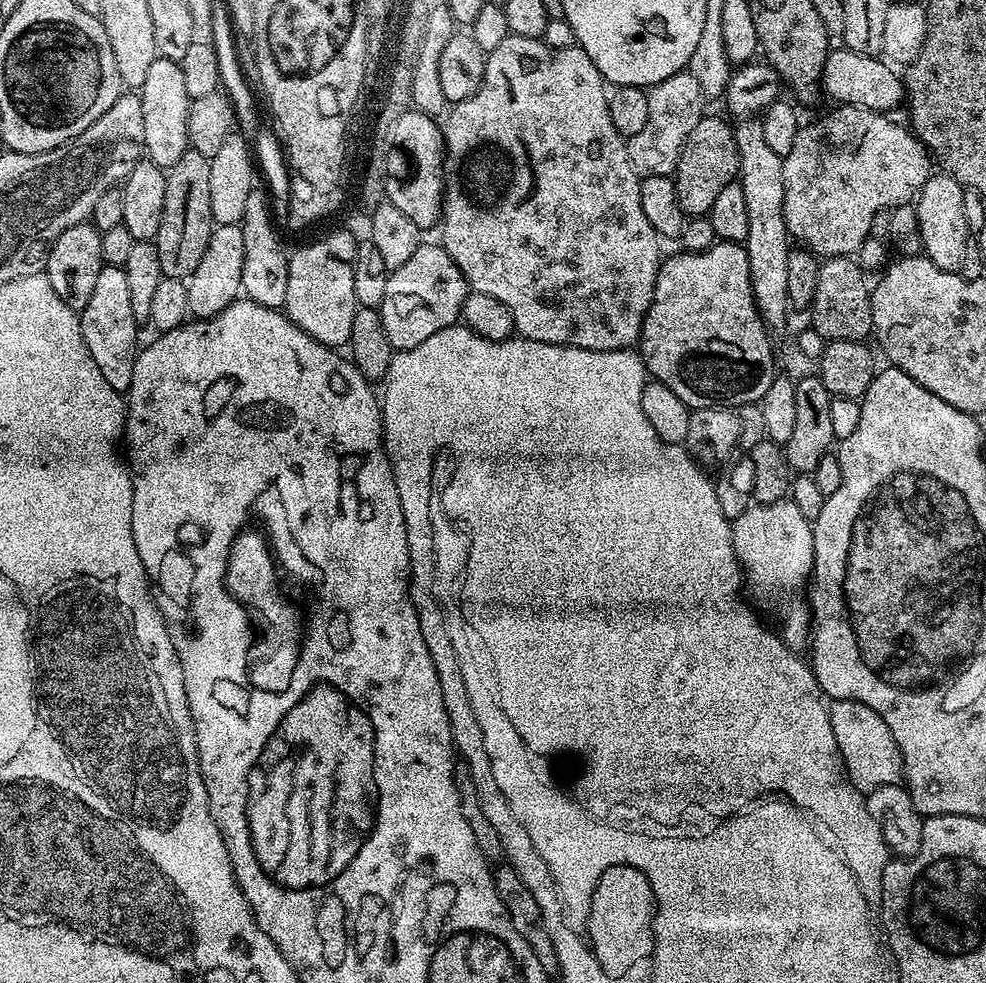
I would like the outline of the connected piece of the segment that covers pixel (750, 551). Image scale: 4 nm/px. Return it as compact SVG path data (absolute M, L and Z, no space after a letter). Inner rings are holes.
M790 498L770 502L769 504L753 503L740 517L731 521L732 541L734 542L734 554L740 560L740 566L746 581L747 591L751 599L757 605L769 608L780 619L778 635L789 648L800 650L810 640L810 612L806 607L806 600L798 593L806 588L806 581L812 575L814 566L814 538L812 537L812 524L806 518L802 518L802 510L794 506Z

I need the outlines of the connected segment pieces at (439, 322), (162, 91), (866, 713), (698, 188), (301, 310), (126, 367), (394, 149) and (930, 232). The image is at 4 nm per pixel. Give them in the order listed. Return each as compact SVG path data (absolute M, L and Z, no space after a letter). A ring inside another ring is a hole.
M421 242L405 264L389 271L386 298L382 298L378 309L382 326L386 326L386 338L390 338L393 349L418 346L426 342L430 334L457 323L469 291L462 270L458 270L443 243Z
M163 58L156 59L150 66L150 71L146 73L146 82L138 90L138 95L142 102L142 122L144 123L143 151L146 153L147 159L154 161L159 168L165 170L172 168L174 162L178 162L178 158L182 158L182 154L189 151L186 118L190 101L186 94L186 85L182 79L179 63Z
M853 699L832 700L828 705L830 726L834 732L837 746L846 769L846 777L857 791L867 794L884 785L900 784L904 773L904 759L901 748L894 740L893 732L883 722L877 711L870 709L865 703L854 702Z
M705 114L698 126L690 130L690 138L686 138L686 146L682 146L682 154L678 158L678 166L674 173L678 202L685 217L700 218L711 213L714 198L718 198L722 186L733 183L737 176L738 157L733 125L728 125L720 116Z
M332 232L305 248L294 251L288 258L286 302L283 311L310 338L328 348L339 349L352 338L354 314L358 307L354 294L354 262L357 237L348 232Z
M106 266L100 271L94 291L90 294L90 302L86 302L86 306L79 313L79 318L86 350L90 350L90 358L98 362L102 378L110 382L115 392L127 393L134 378L134 362L138 355L138 343L136 344L138 322L130 306L130 285L126 283L123 267Z
M406 110L396 119L386 141L384 157L384 194L387 203L398 206L422 230L428 230L441 223L444 206L444 133L435 119L415 110Z
M933 174L928 177L924 188L914 201L923 255L929 256L934 262L934 266L947 272L960 271L966 250L970 245L966 214L962 208L964 190L964 185L957 182L952 176Z

